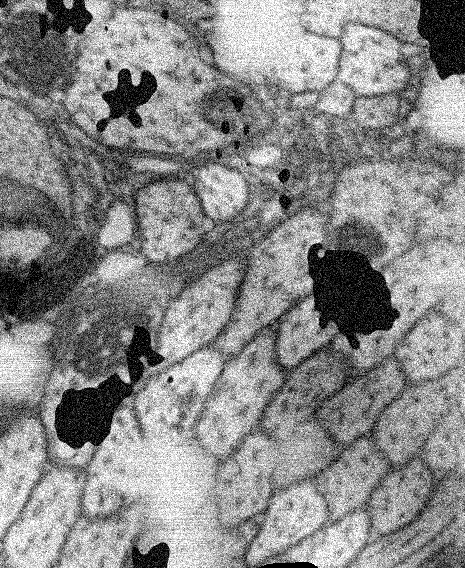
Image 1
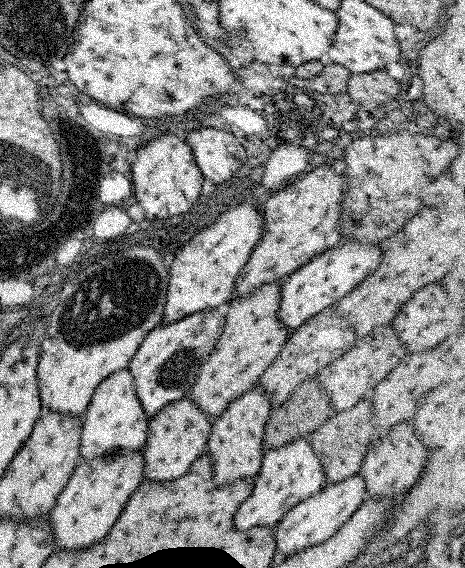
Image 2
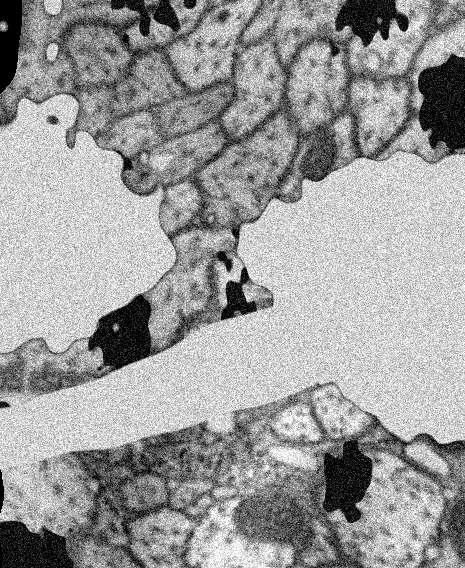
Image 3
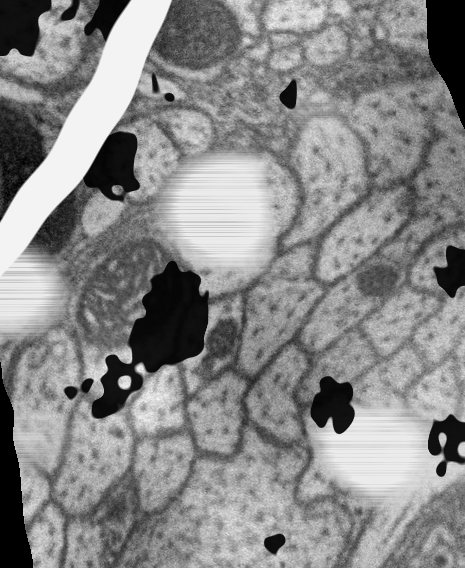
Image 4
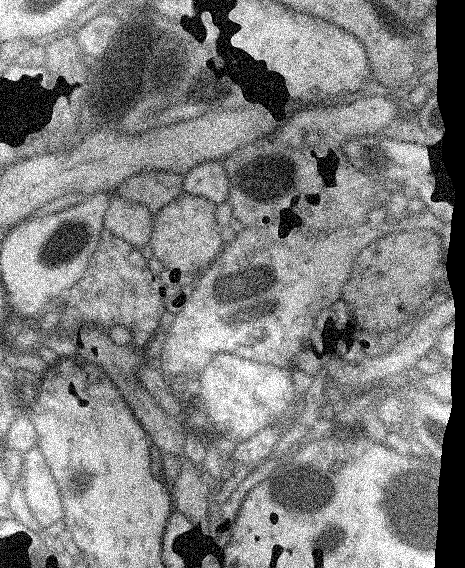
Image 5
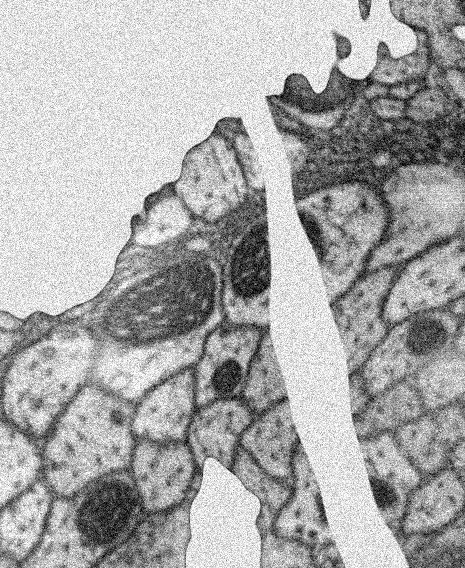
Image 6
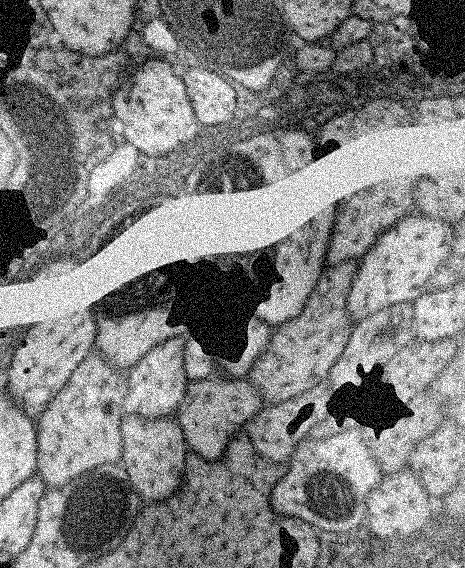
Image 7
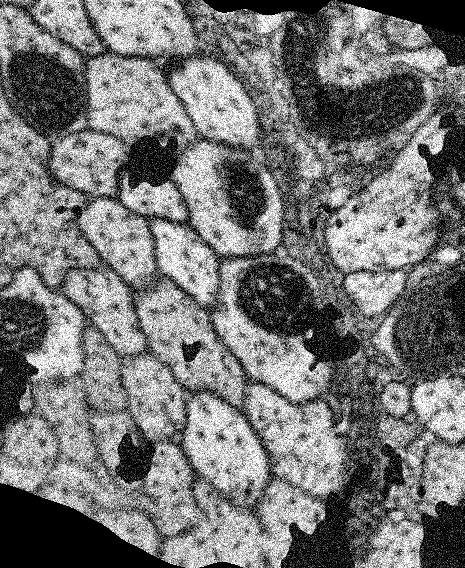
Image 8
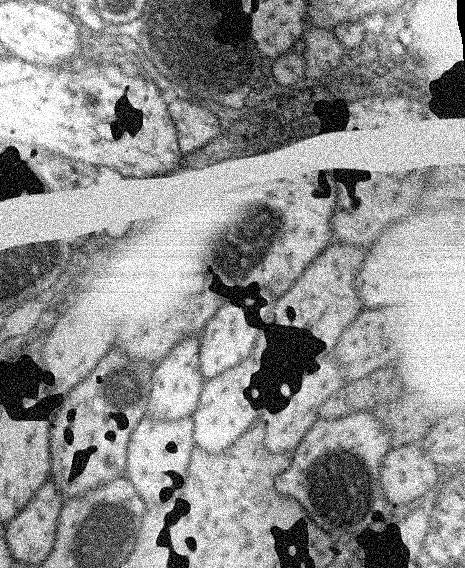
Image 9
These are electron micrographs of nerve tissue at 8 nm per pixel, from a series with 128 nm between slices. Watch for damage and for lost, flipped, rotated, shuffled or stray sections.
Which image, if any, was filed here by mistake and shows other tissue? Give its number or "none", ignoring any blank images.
5

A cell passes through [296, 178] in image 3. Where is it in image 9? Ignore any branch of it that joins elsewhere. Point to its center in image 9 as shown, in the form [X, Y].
[232, 334]

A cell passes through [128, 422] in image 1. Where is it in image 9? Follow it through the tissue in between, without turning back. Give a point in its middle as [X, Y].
[177, 383]

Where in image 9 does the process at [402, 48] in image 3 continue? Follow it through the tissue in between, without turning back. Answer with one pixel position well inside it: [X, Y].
[158, 455]

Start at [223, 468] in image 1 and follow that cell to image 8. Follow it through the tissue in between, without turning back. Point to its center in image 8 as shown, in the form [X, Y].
[102, 296]

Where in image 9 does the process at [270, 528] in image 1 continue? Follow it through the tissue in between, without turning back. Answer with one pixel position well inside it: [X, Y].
[335, 469]

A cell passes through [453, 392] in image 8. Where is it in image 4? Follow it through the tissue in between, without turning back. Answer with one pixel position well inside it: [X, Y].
[300, 4]

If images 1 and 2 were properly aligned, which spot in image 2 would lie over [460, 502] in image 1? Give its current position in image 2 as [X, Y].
[447, 486]

